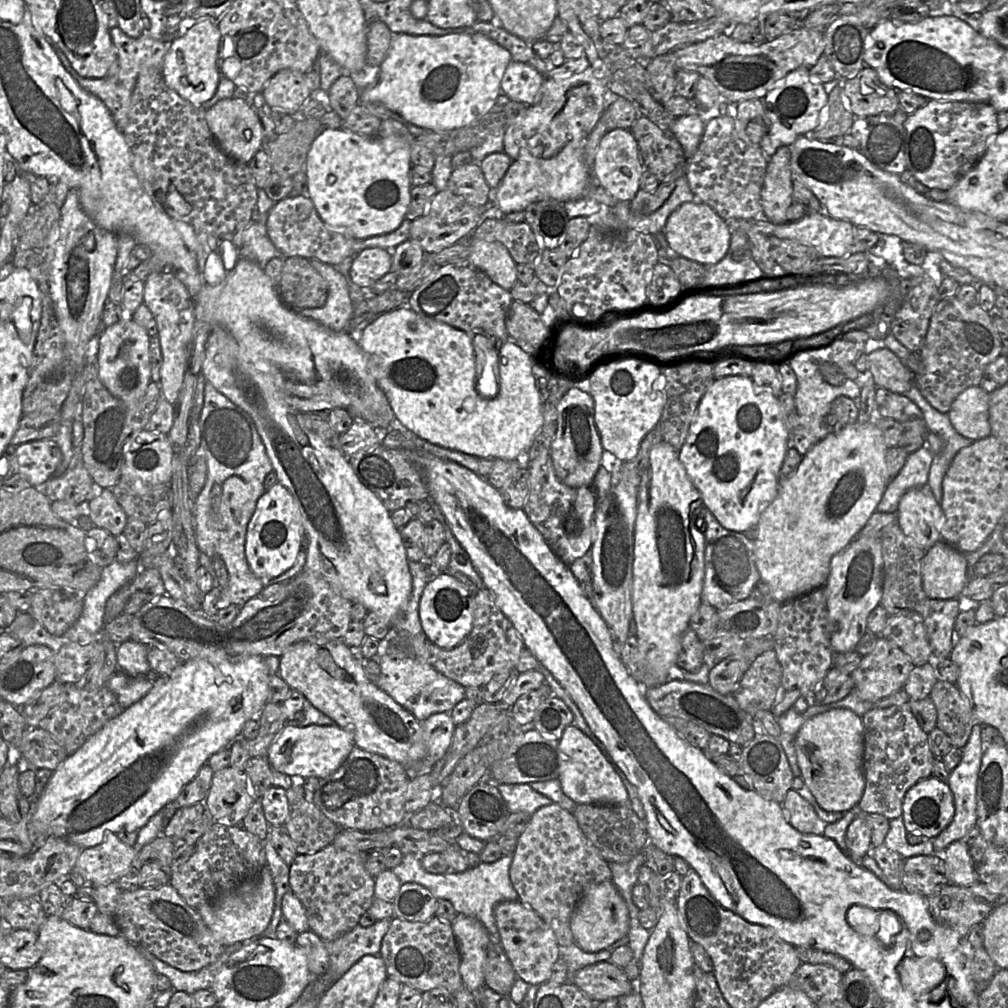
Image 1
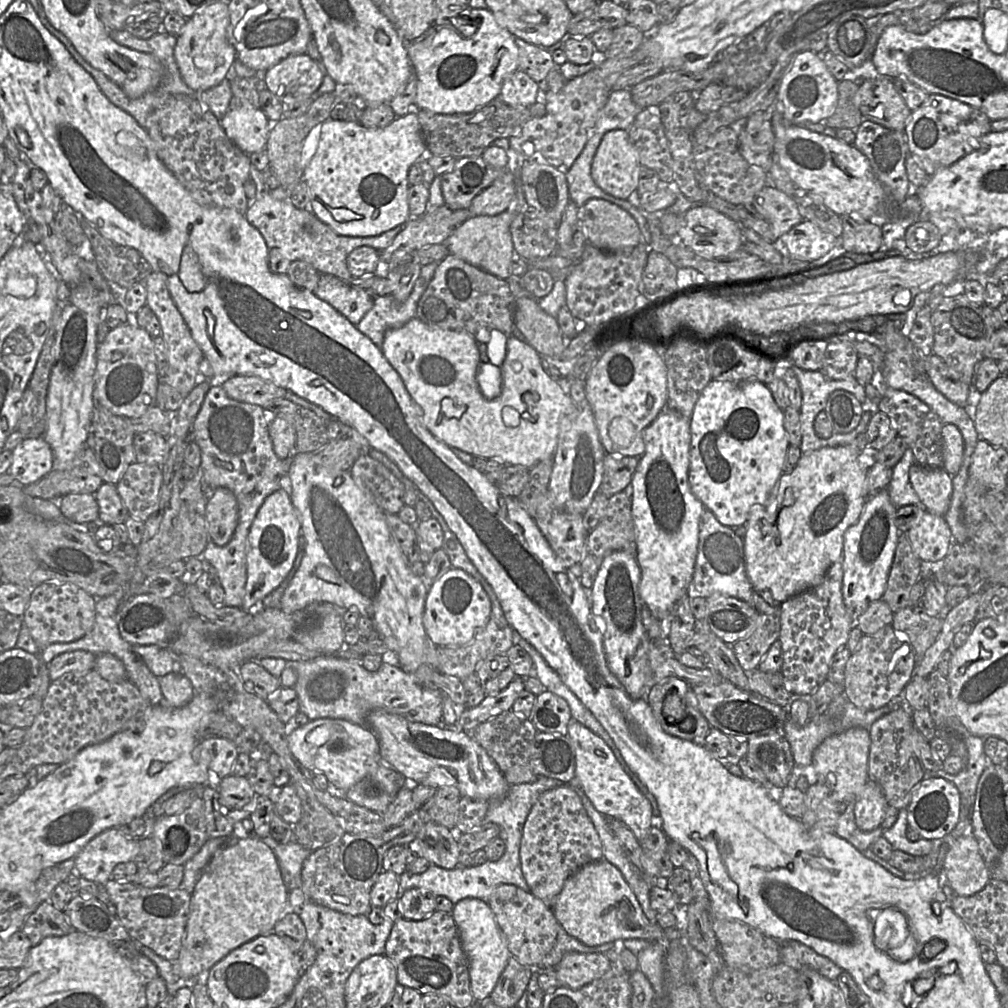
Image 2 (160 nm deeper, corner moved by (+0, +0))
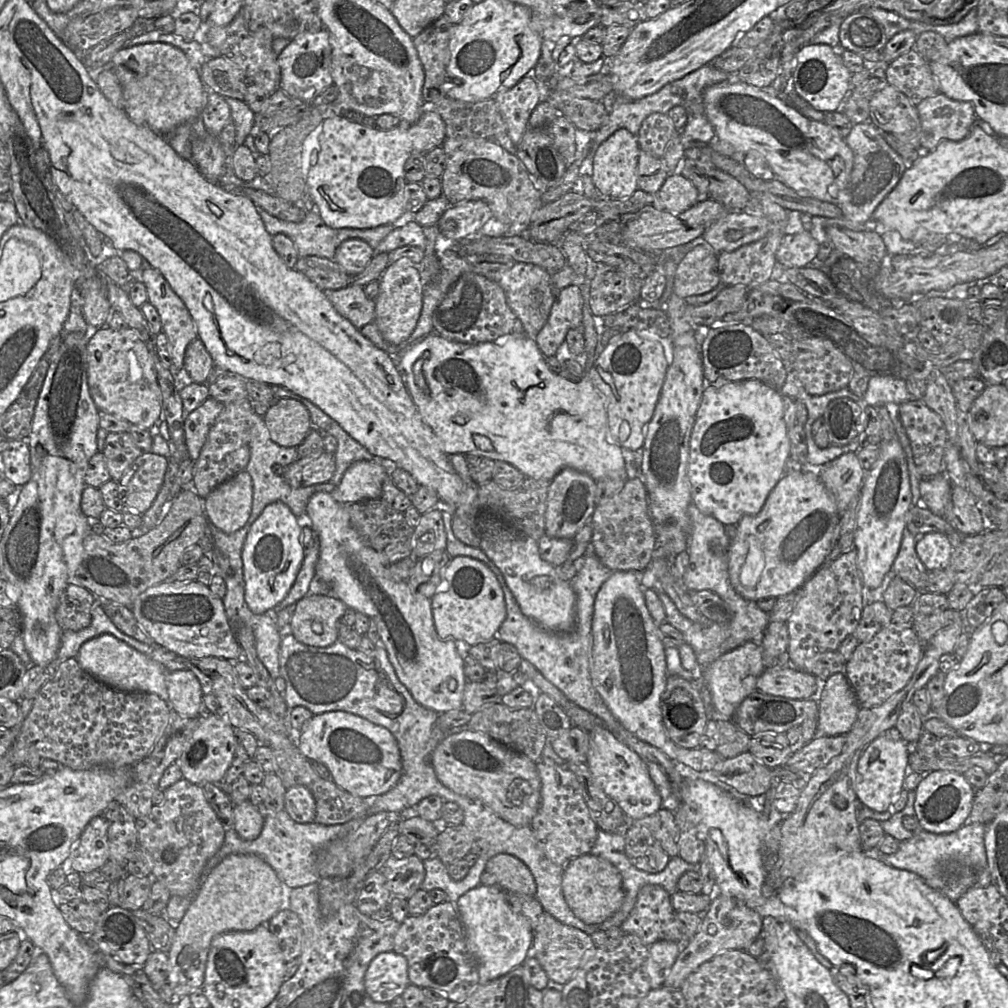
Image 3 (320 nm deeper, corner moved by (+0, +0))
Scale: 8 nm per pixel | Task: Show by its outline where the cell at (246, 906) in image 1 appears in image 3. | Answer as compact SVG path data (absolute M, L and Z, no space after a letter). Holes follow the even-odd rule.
M229 854L215 866L192 898L175 929L169 959L168 984L176 997L203 986L212 939L228 931L252 931L268 923L286 904L286 888L274 869L255 854Z

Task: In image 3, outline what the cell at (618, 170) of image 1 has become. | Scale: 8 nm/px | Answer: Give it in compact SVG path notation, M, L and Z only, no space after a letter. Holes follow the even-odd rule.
M621 128L597 149L593 160L593 183L604 195L628 198L638 189L637 137Z

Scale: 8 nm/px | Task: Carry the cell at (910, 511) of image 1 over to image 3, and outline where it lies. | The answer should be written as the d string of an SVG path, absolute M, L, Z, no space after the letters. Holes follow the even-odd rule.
M930 532L916 537L916 553L928 571L949 566L954 547L946 534Z

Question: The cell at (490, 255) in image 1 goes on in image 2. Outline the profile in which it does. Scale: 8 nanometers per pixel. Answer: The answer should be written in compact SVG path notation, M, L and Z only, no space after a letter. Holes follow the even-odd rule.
M517 179L515 196L504 212L495 216L474 216L464 221L444 242L445 246L450 254L500 279L507 280L511 275L511 263L515 256L510 225L519 214L526 212L527 209L524 191Z

